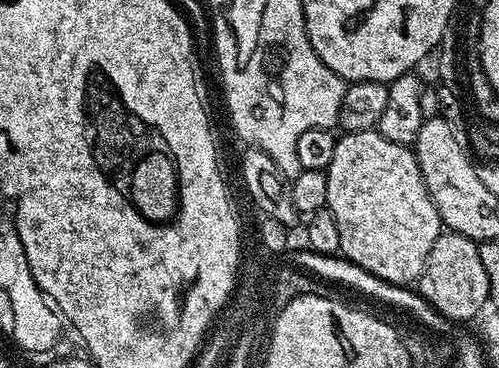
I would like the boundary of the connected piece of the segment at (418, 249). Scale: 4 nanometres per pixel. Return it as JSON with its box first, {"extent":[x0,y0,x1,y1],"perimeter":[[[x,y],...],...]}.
{"extent":[326,130,442,284],"perimeter":[[[379,130],[341,133],[336,139],[334,160],[326,171],[326,196],[328,209],[338,224],[340,254],[370,272],[382,281],[393,284],[412,284],[424,270],[426,256],[434,248],[434,240],[442,233],[442,223],[434,204],[428,198],[428,189],[422,180],[415,153],[394,140],[386,140]]]}

